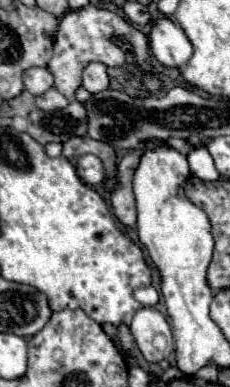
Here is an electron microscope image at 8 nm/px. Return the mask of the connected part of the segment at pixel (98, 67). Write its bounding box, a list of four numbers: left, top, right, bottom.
[82,64,110,94]

